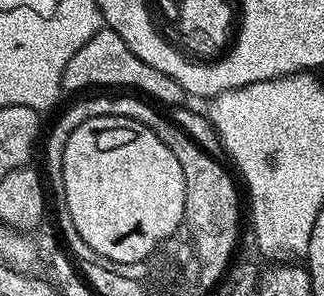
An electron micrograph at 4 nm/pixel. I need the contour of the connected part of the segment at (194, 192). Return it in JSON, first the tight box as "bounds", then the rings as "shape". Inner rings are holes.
{"bounds":[45,93,241,263],"shape":[[[95,93],[92,95],[95,95],[92,99],[76,98],[79,100],[72,107],[64,109],[63,116],[52,125],[51,132],[47,135],[45,183],[50,194],[52,191],[52,196],[58,197],[63,192],[63,150],[65,141],[69,141],[69,133],[73,133],[77,125],[98,115],[120,115],[129,117],[133,121],[141,121],[141,125],[153,129],[153,133],[157,133],[157,137],[161,137],[161,141],[169,145],[169,149],[180,161],[182,171],[187,178],[187,200],[191,199],[191,203],[187,202],[186,216],[191,223],[195,223],[194,233],[197,236],[197,242],[201,244],[203,255],[207,255],[207,263],[223,263],[223,259],[232,259],[227,256],[227,247],[232,247],[231,235],[239,239],[241,234],[239,191],[235,188],[230,173],[223,168],[224,164],[218,159],[209,157],[209,153],[202,151],[180,127],[171,122],[166,114],[162,115],[161,112],[154,111],[154,109],[159,109],[152,106],[146,98],[135,93]]]}

